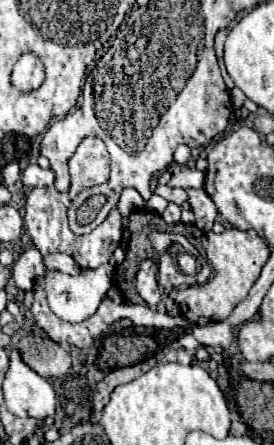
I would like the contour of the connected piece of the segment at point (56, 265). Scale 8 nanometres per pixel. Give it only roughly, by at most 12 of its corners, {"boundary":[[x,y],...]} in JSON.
{"boundary":[[66,253],[44,257],[48,269],[64,273],[80,271],[76,261]]}

